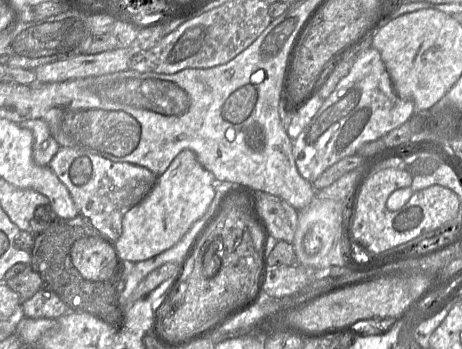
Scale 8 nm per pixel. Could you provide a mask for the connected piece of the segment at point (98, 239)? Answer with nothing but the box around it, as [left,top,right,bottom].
[29,213,123,329]

